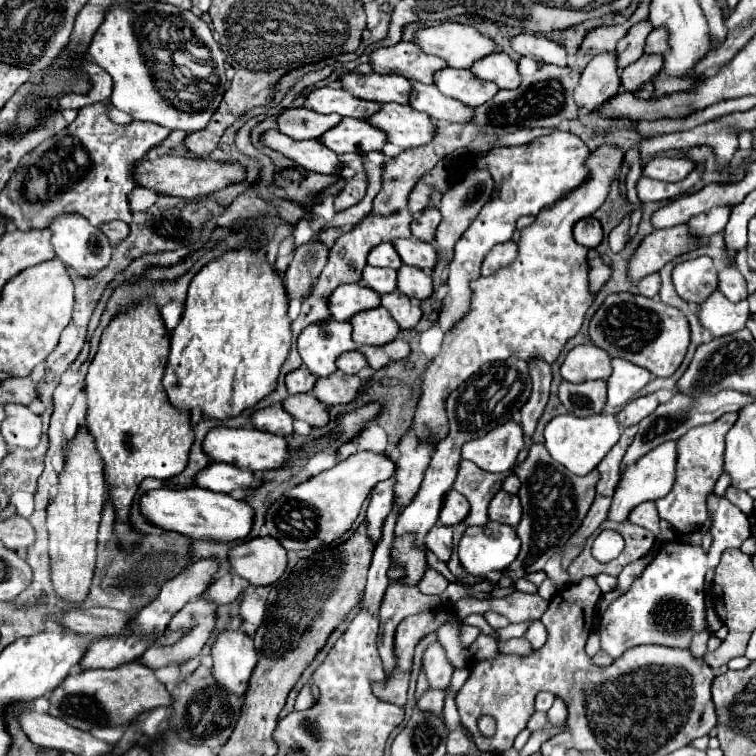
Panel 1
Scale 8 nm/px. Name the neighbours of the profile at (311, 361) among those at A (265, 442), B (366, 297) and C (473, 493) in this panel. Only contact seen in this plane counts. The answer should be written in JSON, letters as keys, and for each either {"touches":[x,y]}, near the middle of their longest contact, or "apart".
{"A":"apart","B":{"touches":[340,321]},"C":"apart"}

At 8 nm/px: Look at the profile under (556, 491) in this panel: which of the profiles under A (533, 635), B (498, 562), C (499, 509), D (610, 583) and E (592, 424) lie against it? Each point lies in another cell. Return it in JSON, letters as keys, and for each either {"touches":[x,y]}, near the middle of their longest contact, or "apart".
{"A":"apart","B":{"touches":[518,552]},"C":{"touches":[521,509]},"D":"apart","E":{"touches":[563,465]}}

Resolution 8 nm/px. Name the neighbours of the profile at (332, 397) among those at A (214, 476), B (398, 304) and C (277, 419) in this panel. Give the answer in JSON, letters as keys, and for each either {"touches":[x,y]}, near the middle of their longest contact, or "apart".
{"A":"apart","B":"apart","C":"apart"}

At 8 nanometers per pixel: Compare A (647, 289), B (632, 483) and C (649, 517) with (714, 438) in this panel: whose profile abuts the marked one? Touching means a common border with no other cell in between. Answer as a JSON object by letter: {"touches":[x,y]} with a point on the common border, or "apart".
{"A":"apart","B":{"touches":[675,473]},"C":{"touches":[657,509]}}

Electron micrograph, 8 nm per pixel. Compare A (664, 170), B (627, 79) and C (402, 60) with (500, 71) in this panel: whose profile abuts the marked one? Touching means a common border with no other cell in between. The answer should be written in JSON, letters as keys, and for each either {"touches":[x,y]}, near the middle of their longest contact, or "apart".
{"A":"apart","B":"apart","C":"apart"}

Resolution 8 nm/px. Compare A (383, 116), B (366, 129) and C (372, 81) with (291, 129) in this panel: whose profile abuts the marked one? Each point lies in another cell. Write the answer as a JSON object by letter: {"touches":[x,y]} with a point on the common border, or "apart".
{"A":"apart","B":{"touches":[330,128]},"C":"apart"}

